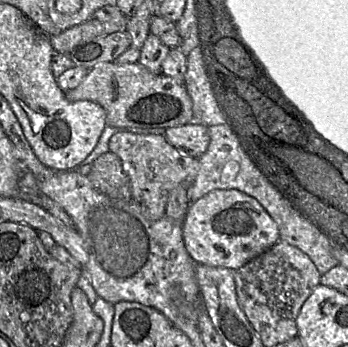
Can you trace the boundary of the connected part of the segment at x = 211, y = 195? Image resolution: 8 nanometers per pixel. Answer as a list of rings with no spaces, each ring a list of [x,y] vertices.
[[[236,189],[213,190],[188,207],[183,221],[183,240],[197,264],[236,270],[279,240],[275,221],[251,196]]]

